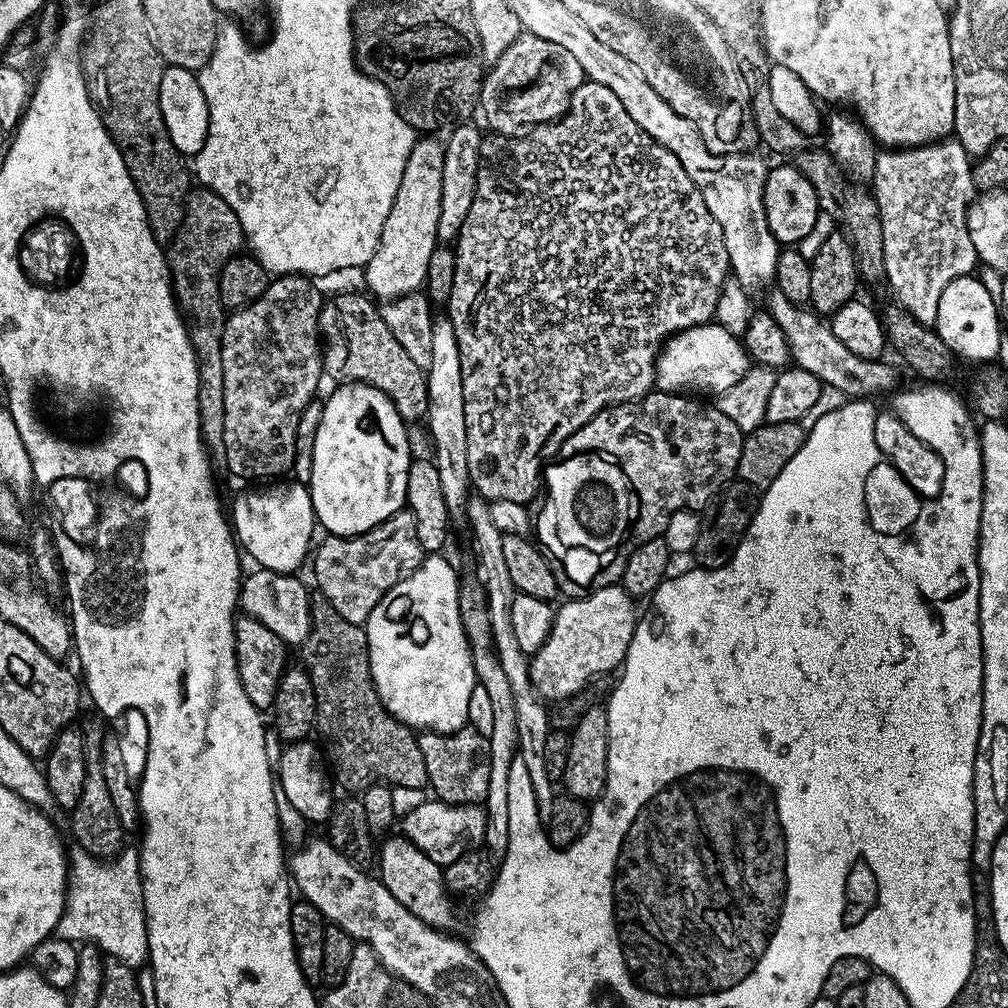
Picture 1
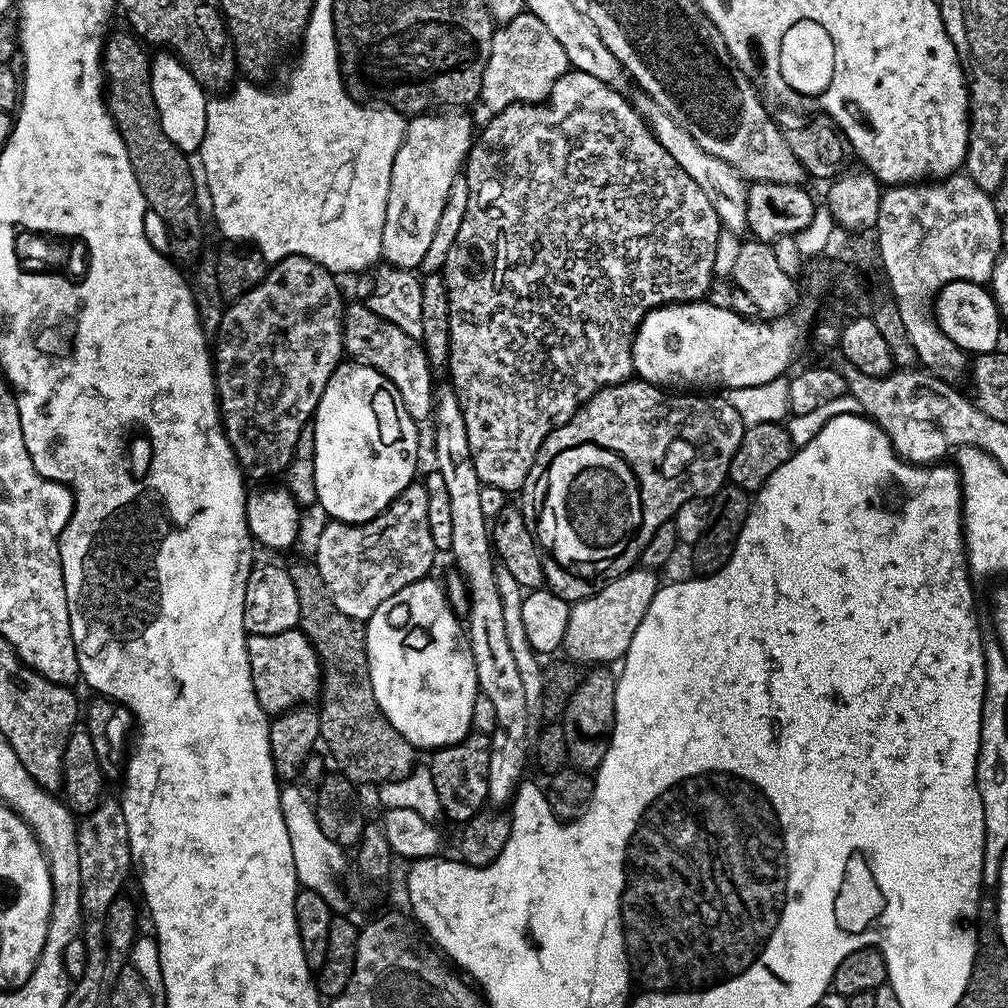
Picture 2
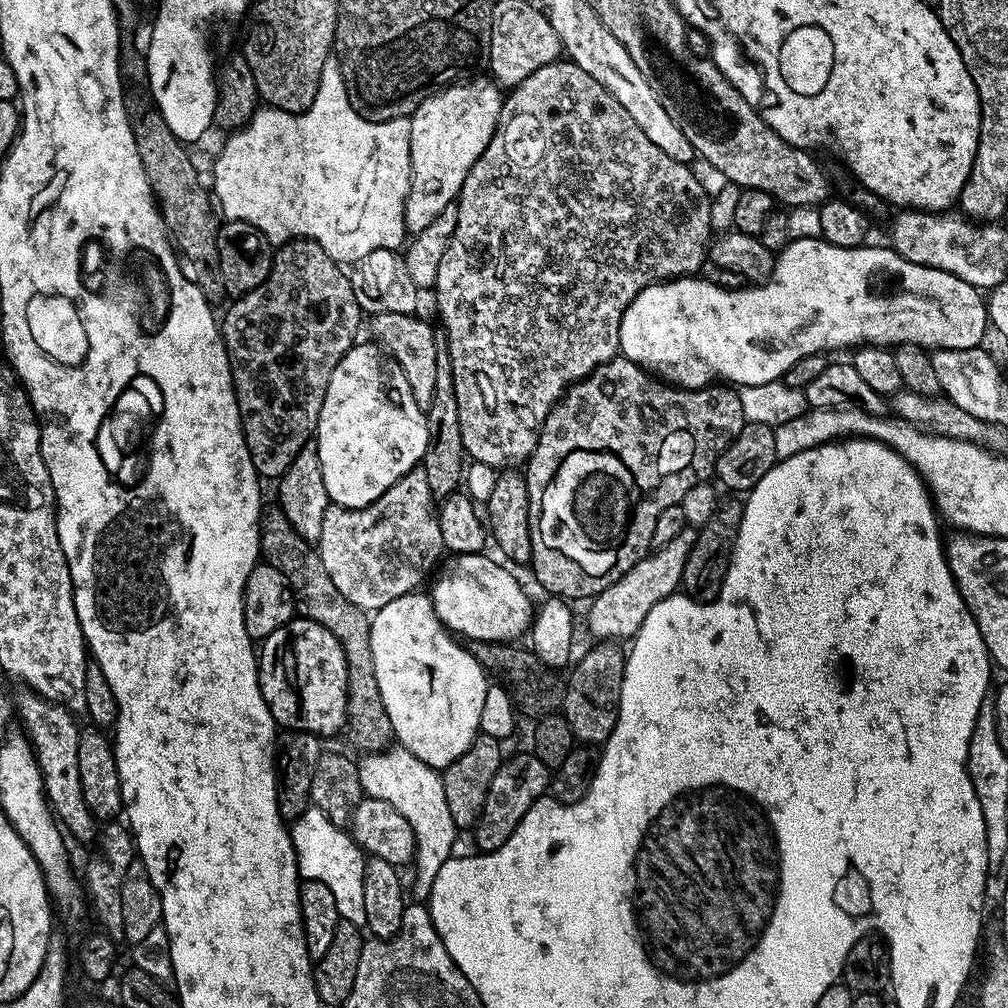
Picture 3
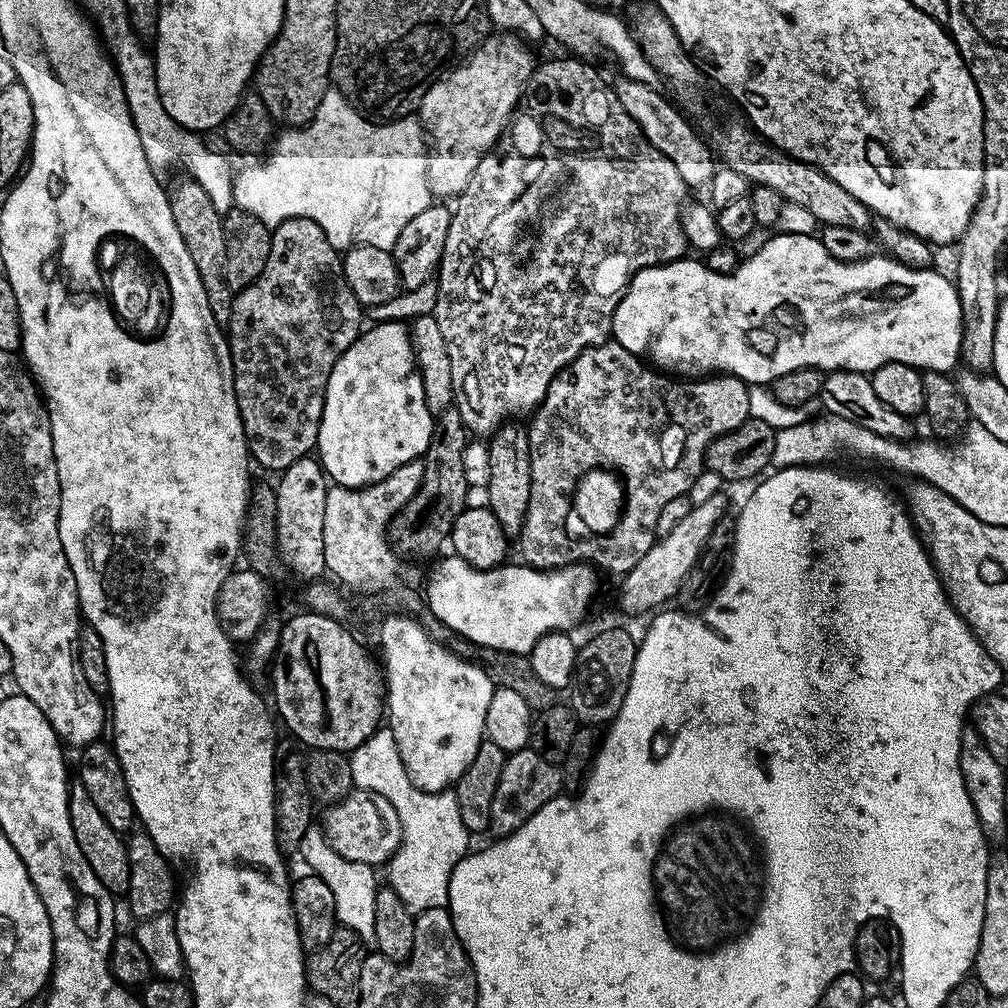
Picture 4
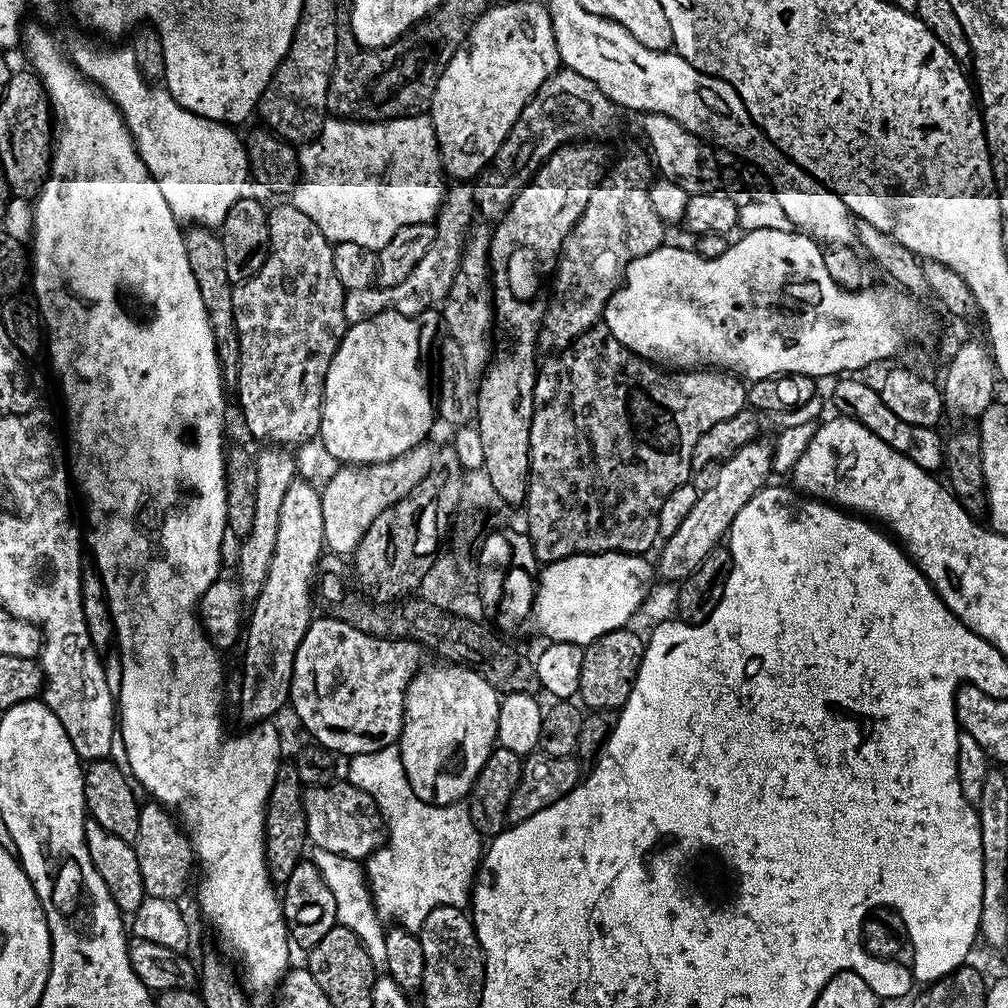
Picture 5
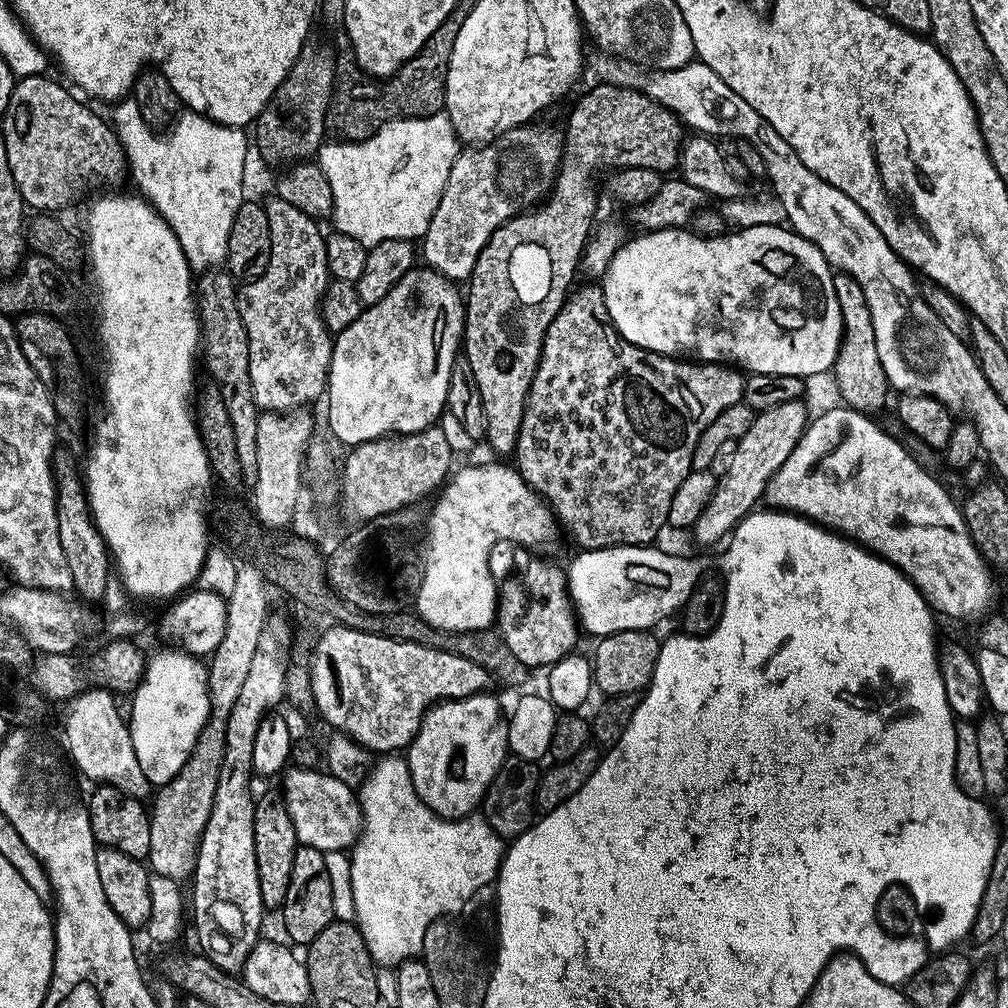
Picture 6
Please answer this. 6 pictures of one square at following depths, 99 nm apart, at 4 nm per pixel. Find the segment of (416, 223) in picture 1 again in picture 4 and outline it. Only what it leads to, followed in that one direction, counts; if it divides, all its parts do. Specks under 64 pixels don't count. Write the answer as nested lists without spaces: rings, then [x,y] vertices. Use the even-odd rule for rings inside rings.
[[[515,34],[489,35],[467,59],[441,76],[434,86],[430,86],[430,90],[426,90],[418,109],[418,119],[426,133],[427,143],[430,145],[428,188],[432,191],[433,197],[455,198],[462,190],[466,190],[466,182],[470,182],[470,174],[474,174],[478,162],[492,150],[493,144],[505,135],[521,103],[522,93],[527,89],[534,73],[532,52],[527,47],[531,48]]]

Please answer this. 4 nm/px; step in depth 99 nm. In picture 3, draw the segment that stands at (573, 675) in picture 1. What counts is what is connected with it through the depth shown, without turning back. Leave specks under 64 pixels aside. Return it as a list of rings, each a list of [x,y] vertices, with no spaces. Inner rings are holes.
[[[686,526],[678,534],[678,538],[666,542],[666,546],[649,551],[618,582],[606,586],[591,601],[588,608],[588,628],[600,642],[624,642],[635,637],[636,631],[646,622],[646,614],[658,606],[667,596],[677,595],[684,579],[686,558],[694,546],[698,532],[695,527]]]

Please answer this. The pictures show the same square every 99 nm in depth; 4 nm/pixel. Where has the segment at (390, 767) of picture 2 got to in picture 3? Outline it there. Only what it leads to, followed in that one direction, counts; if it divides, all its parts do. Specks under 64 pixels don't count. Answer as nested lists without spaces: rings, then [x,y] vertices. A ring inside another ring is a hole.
[[[279,503],[263,509],[260,518],[260,555],[263,563],[282,570],[286,582],[292,587],[294,608],[303,619],[318,622],[338,638],[346,658],[348,675],[348,718],[346,733],[360,754],[383,752],[393,743],[394,737],[386,706],[382,706],[382,694],[378,690],[378,678],[374,674],[374,654],[370,650],[372,621],[369,613],[363,612],[354,602],[346,602],[338,586],[326,574],[319,551],[290,526]]]

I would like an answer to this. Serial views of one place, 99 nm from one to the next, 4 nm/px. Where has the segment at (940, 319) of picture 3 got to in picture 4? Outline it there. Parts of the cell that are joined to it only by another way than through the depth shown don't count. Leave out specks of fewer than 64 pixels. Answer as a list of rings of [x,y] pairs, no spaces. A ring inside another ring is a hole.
[[[796,232],[770,237],[753,256],[745,255],[732,273],[715,273],[699,259],[698,261],[688,259],[681,258],[672,260],[669,264],[656,264],[653,268],[643,268],[637,276],[632,277],[632,281],[624,289],[624,296],[618,302],[616,313],[612,315],[612,336],[615,343],[630,350],[635,356],[647,358],[653,365],[673,364],[676,368],[697,368],[700,371],[697,373],[700,374],[719,372],[731,374],[751,386],[757,383],[756,372],[775,373],[776,364],[784,364],[780,366],[785,372],[795,368],[818,368],[865,374],[870,374],[890,362],[902,362],[911,368],[942,373],[947,373],[952,370],[948,368],[958,364],[963,334],[963,314],[962,306],[959,304],[959,294],[956,293],[955,283],[949,277],[947,280],[942,273],[932,268],[911,268],[887,254],[881,256],[873,254],[858,262],[842,262],[834,258],[830,250],[826,250],[826,246],[815,235],[799,236]]]

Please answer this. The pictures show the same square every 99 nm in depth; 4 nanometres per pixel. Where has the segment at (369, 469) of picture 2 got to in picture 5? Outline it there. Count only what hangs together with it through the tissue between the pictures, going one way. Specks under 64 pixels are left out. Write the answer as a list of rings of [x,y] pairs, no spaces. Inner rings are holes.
[[[391,310],[358,322],[344,333],[330,370],[326,370],[319,435],[341,465],[386,462],[429,439],[428,431],[434,421],[434,392],[428,389],[428,351],[436,336],[436,324],[428,319],[405,319],[402,323],[399,313]]]

